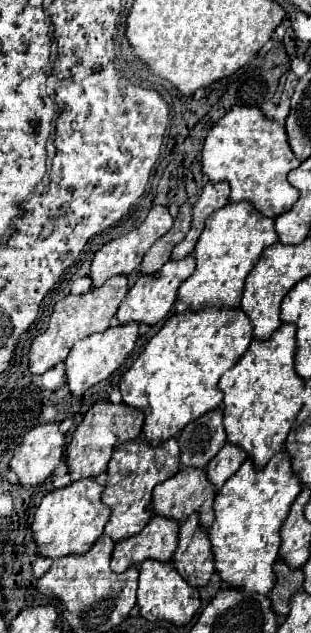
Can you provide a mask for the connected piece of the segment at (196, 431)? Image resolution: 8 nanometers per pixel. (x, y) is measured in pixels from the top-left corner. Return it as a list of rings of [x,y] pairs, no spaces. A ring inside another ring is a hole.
[[[210,411],[196,423],[186,425],[178,437],[180,469],[206,467],[208,461],[224,447],[226,431],[222,427],[222,411]]]

